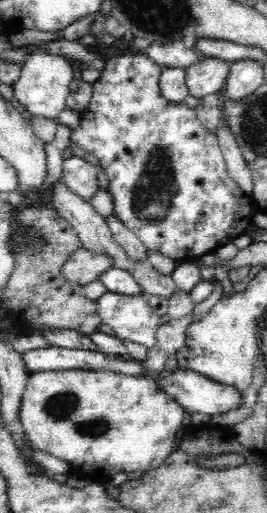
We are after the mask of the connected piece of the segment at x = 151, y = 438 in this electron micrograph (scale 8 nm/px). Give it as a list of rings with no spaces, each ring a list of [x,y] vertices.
[[[191,314],[159,326],[156,343],[141,362],[145,373],[125,375],[108,369],[65,369],[61,372],[27,374],[21,395],[21,428],[34,448],[50,453],[83,469],[85,476],[99,482],[112,473],[148,472],[157,469],[172,452],[175,433],[187,412],[160,385],[165,362],[185,346],[185,329]]]

